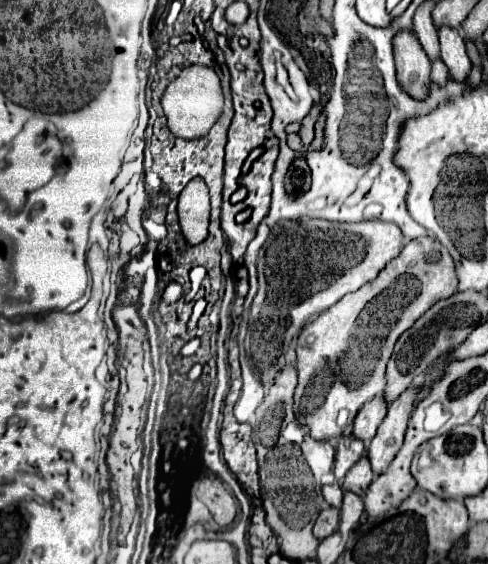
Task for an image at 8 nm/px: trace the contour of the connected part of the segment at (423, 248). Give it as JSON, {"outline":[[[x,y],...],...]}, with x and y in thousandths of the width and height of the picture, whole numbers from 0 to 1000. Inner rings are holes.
{"outline":[[[869,418],[836,429],[770,496],[709,521],[697,535],[623,578],[607,610],[611,684],[602,695],[602,734],[607,748],[631,759],[635,777],[676,780],[701,773],[689,759],[693,727],[709,723],[717,727],[717,741],[725,741],[750,713],[783,699],[791,681],[791,642],[803,631],[799,610],[811,610],[820,592],[885,539],[930,518],[930,461],[893,422]],[[668,681],[676,681],[672,695]]]}

